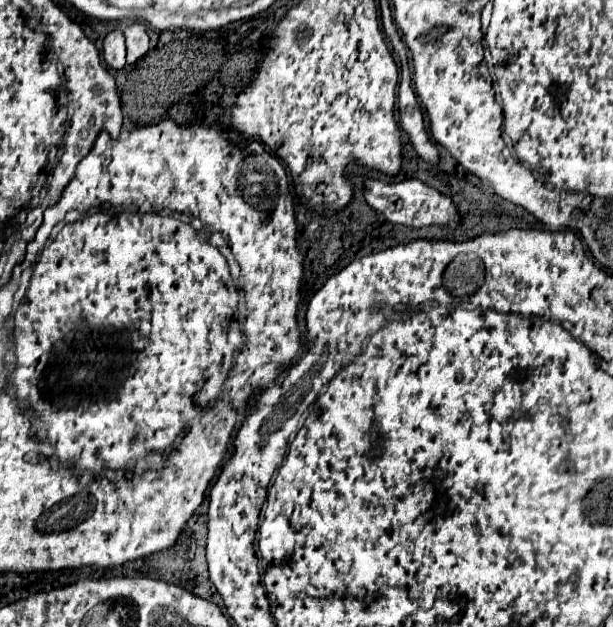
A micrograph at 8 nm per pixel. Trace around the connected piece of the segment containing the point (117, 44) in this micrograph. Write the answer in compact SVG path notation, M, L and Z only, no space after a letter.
M116 29L116 31L112 31L104 37L102 57L104 57L106 65L112 67L112 69L124 67L124 63L126 63L126 43L124 43L124 33L120 29Z

